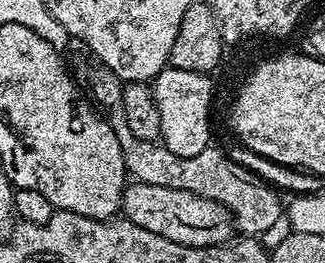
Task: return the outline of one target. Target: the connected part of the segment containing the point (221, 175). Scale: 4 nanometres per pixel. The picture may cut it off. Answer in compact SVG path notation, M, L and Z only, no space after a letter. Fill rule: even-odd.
M102 66L94 67L83 76L88 90L91 91L90 99L104 113L111 112L107 114L109 114L113 134L123 151L125 166L128 173L138 183L172 188L173 190L187 190L201 198L209 198L213 202L225 206L231 212L236 229L247 238L262 237L263 232L269 230L279 216L284 215L285 208L281 200L279 204L280 193L261 177L247 169L245 165L239 165L231 160L223 148L221 150L215 148L216 146L209 146L205 150L201 150L201 154L193 154L193 158L181 158L160 146L156 141L137 138L127 126L127 115L123 109L124 81L115 76L113 70Z

